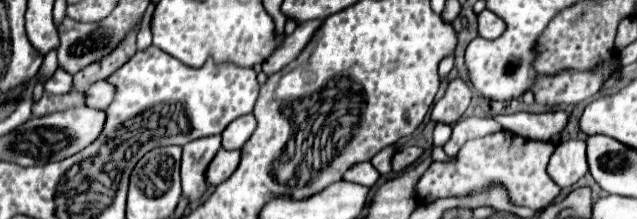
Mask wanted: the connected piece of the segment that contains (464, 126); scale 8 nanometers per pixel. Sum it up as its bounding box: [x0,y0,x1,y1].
[444,116,502,156]

